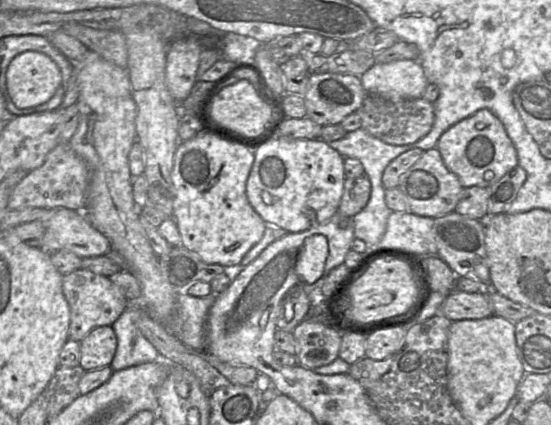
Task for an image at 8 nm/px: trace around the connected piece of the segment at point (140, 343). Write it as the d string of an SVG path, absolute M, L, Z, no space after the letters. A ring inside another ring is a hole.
M129 305L111 325L117 339L116 352L110 364L114 372L143 363L163 361L137 327L140 311L146 310Z

